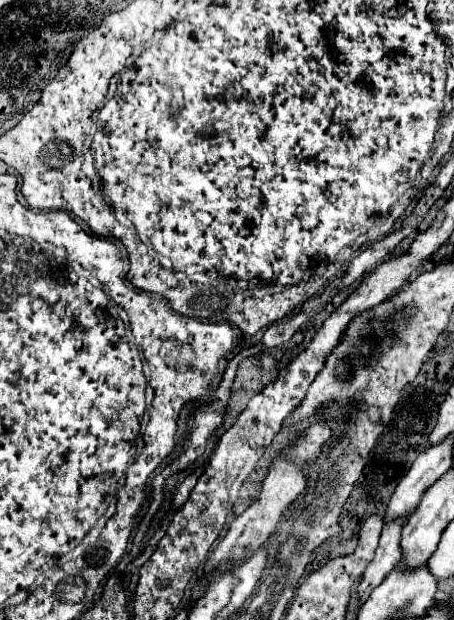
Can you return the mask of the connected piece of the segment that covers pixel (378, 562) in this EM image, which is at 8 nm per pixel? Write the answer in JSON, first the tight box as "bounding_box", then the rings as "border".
{"bounding_box":[359,519,407,603],"border":[[[399,519],[399,523],[385,523],[383,525],[383,533],[381,533],[375,557],[367,565],[367,569],[365,569],[363,577],[361,577],[361,585],[359,585],[361,603],[367,601],[371,591],[399,563],[399,535],[401,535],[403,523],[407,523],[407,519]]]}

